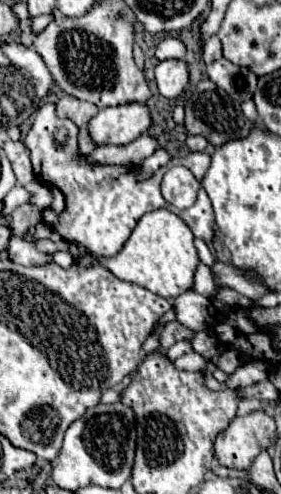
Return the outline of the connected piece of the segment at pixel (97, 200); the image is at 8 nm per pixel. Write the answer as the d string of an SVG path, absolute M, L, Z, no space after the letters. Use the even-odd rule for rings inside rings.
M43 104L37 110L35 120L25 136L25 146L31 152L33 172L53 192L51 210L57 214L57 222L53 222L51 228L55 228L65 240L83 244L87 250L91 250L93 256L115 256L143 214L153 212L157 208L165 208L165 210L171 210L173 214L177 214L181 220L185 220L191 226L195 236L203 238L205 242L211 242L215 220L213 220L213 208L211 208L207 192L203 188L199 188L197 202L191 208L179 210L173 204L169 204L161 196L161 190L159 190L163 174L169 168L179 166L179 164L189 168L193 172L193 176L201 182L211 164L209 154L191 152L185 158L171 158L169 164L161 166L151 180L137 182L137 180L133 180L133 168L87 164L85 156L81 156L77 152L77 132L79 130L71 120L57 118L53 104ZM59 126L63 126L67 130L67 140L61 146L55 146L53 134Z

